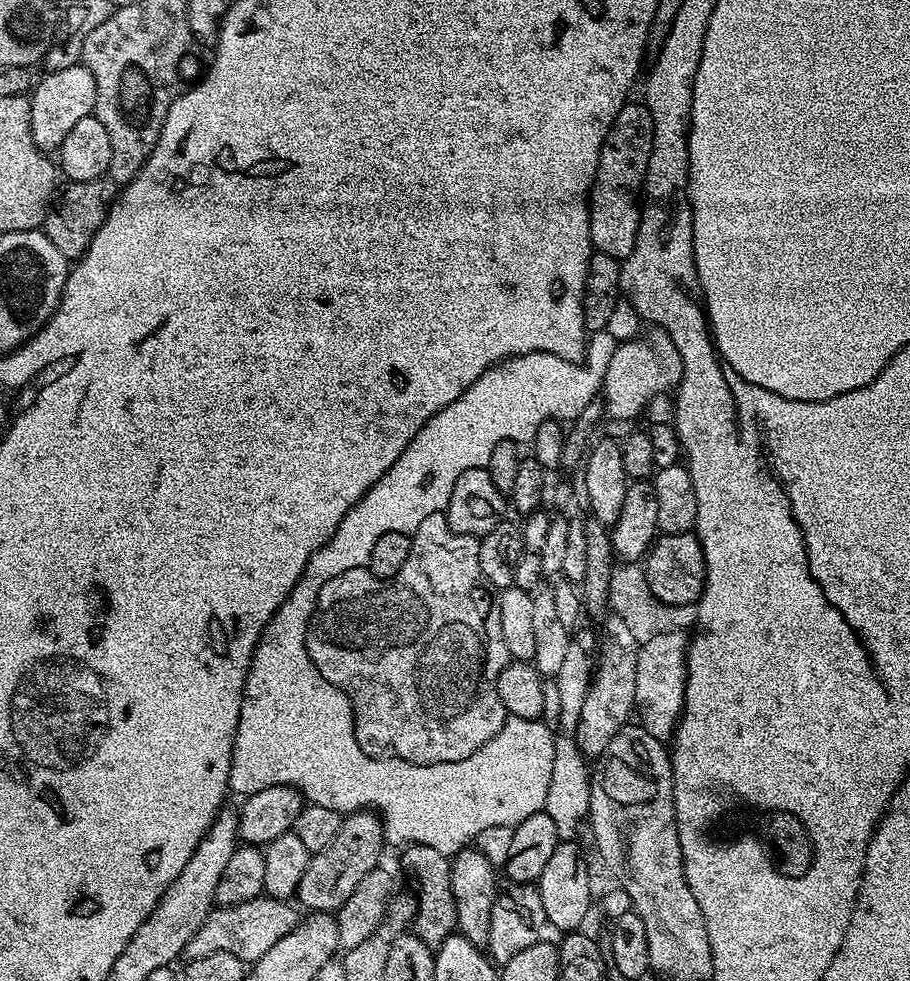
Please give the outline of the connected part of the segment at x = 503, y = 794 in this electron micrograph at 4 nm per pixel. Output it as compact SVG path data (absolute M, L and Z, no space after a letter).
M608 330L591 333L586 344L588 365L565 360L549 352L531 352L501 360L486 370L486 374L482 374L482 378L478 378L478 382L474 382L474 386L470 386L462 398L450 402L450 406L430 417L426 426L422 426L422 430L418 430L418 434L406 446L406 450L402 450L398 462L394 462L394 466L382 474L379 482L348 511L346 518L342 518L336 533L310 558L302 578L294 590L290 590L286 602L282 602L282 606L272 615L272 620L256 644L248 677L244 679L238 730L232 739L228 787L233 793L237 792L240 798L247 798L267 787L289 786L296 788L307 803L326 806L326 810L341 814L375 810L384 826L384 838L389 845L421 844L433 847L447 857L469 847L476 836L490 826L513 829L526 822L530 814L543 812L555 750L553 729L543 719L523 720L508 716L502 730L498 730L498 734L494 734L486 746L470 754L470 758L462 758L458 762L412 764L409 760L367 756L356 741L356 719L350 698L338 690L338 686L322 678L306 650L306 634L324 583L330 578L338 578L338 574L346 574L346 570L365 567L370 550L374 550L374 542L378 542L382 534L414 533L418 526L422 526L424 519L430 518L430 514L444 512L450 502L450 494L454 494L454 482L458 482L458 477L466 474L466 470L487 468L490 454L498 442L511 440L520 446L523 440L524 443L532 441L542 422L550 419L571 422L578 418L586 404L601 391L607 366L618 345L617 338L610 333Z

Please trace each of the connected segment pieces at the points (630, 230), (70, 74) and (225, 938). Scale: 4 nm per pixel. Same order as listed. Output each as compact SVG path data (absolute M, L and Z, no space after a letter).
M626 102L618 110L618 118L608 128L598 154L598 170L588 194L588 229L593 249L622 262L634 248L640 221L638 197L642 192L648 159L652 153L654 122L647 104Z
M83 63L70 66L66 70L45 71L44 77L35 81L30 93L30 130L41 152L55 153L60 144L70 134L70 129L81 118L93 115L96 106L96 87L94 74Z
M261 894L250 902L230 904L227 906L213 907L211 914L202 922L198 934L190 938L190 942L184 947L184 956L188 960L194 958L206 958L206 954L234 954L234 958L245 962L255 962L270 950L290 930L294 930L300 923L302 916L288 900L276 900L272 896Z

